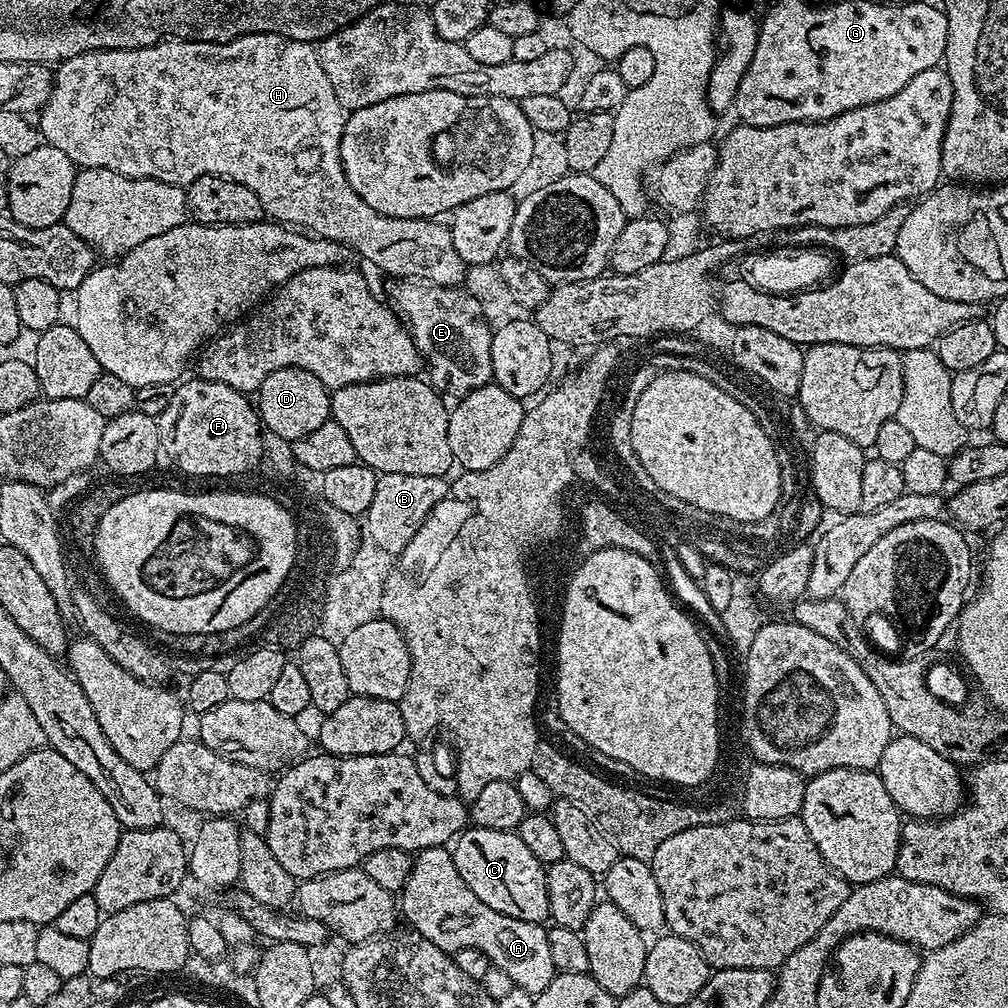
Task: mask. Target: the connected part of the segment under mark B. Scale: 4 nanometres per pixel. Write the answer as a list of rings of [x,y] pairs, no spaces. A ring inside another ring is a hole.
[[[381,472],[377,475],[378,490],[374,490],[374,502],[366,514],[366,536],[371,543],[389,553],[393,558],[399,557],[402,550],[410,543],[410,538],[426,522],[426,518],[449,495],[450,484],[443,476],[423,476],[422,474],[390,474]]]

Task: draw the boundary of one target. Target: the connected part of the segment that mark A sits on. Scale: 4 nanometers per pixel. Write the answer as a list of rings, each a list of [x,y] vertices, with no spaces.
[[[447,847],[424,848],[415,853],[412,873],[398,896],[398,908],[403,919],[404,916],[408,919],[407,927],[422,934],[422,938],[430,938],[438,950],[449,954],[467,948],[482,950],[491,967],[510,974],[513,985],[524,991],[538,994],[546,990],[558,974],[550,959],[548,928],[490,910],[490,906],[462,882],[462,874],[458,874],[458,866],[454,866]]]

